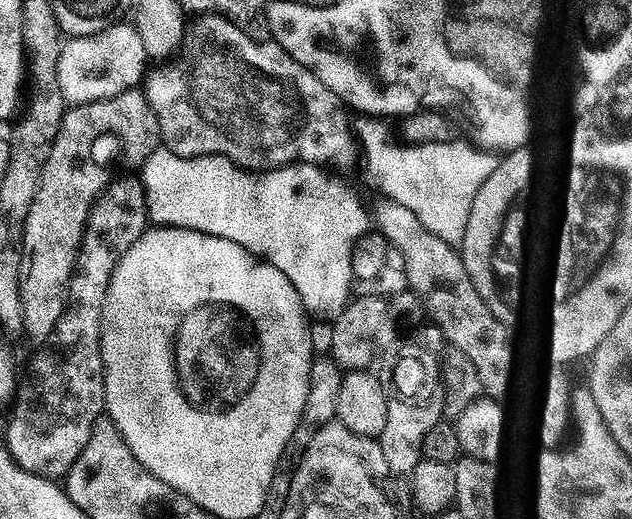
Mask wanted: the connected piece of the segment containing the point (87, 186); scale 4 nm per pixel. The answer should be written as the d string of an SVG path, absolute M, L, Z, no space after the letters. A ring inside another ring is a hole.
M142 89L122 90L105 100L64 109L61 128L57 128L57 140L53 140L53 148L49 148L49 160L45 160L41 168L41 180L37 184L29 216L25 216L25 236L21 244L22 333L28 334L35 344L42 344L49 332L57 328L57 320L61 320L61 312L67 307L67 289L71 283L71 275L77 270L87 217L91 215L95 201L111 185L111 169L114 168L115 161L123 157L127 162L142 164L160 146L157 116Z

